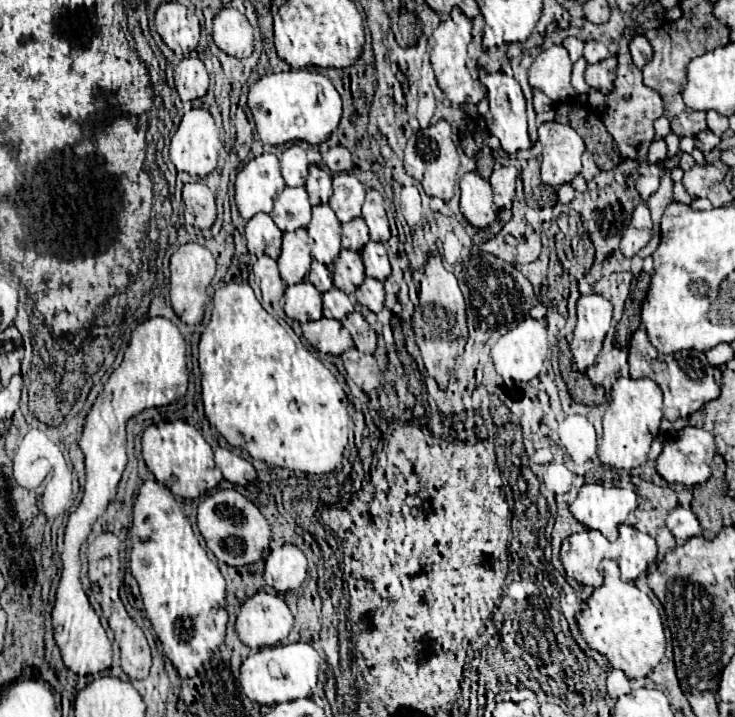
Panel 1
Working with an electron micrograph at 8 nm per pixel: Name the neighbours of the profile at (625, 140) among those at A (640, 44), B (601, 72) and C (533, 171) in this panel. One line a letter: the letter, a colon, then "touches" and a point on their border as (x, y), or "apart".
A: touches (631, 54)
B: touches (615, 74)
C: apart

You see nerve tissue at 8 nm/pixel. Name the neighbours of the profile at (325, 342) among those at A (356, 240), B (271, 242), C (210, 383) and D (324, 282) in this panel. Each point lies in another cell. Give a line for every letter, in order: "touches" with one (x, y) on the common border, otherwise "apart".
A: apart
B: apart
C: touches (309, 346)
D: apart

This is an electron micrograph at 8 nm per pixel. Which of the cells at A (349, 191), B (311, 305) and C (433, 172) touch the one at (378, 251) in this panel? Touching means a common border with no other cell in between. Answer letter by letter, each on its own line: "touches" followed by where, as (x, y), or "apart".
A: apart
B: apart
C: apart

